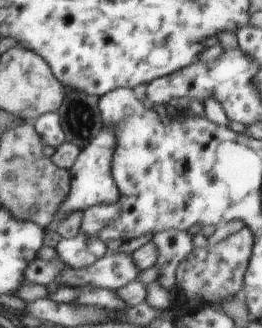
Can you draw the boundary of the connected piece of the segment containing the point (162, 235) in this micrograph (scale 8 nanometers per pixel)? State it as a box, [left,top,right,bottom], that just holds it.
[151,229,194,293]

